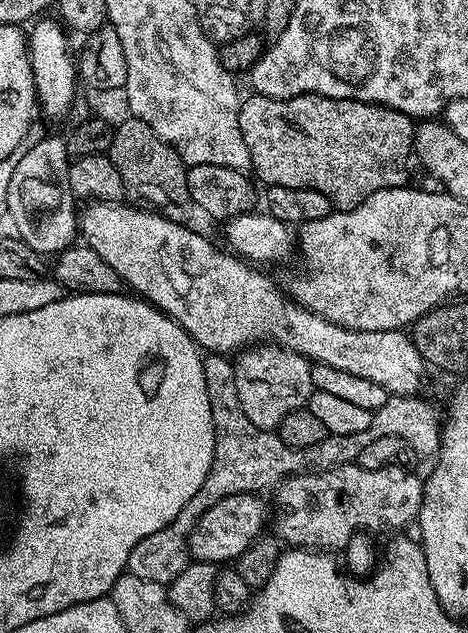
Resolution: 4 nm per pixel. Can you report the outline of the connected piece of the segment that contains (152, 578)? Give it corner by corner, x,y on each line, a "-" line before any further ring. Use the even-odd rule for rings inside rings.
205,355
204,373
216,431
214,462
210,466
210,474
206,474
206,482
202,482
198,494
194,494
194,498
182,506
178,518
174,518
174,522
162,530
150,534
150,538
142,538
142,542
130,550
127,571
138,578
146,578
146,582
158,582
167,586
174,578
178,578
178,574
182,574
182,570
190,563
188,536
198,518
202,518
210,506
222,502
222,498
230,494
263,493
263,488
271,489
279,485
280,481
303,474
315,465
312,464
316,460
315,451
286,446
275,431
254,426
254,422
246,418
242,402
238,402
238,386
234,386
234,364
227,355

